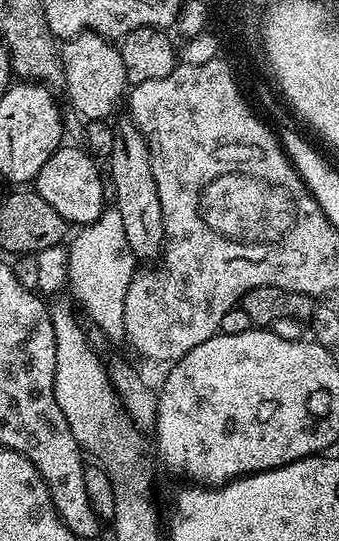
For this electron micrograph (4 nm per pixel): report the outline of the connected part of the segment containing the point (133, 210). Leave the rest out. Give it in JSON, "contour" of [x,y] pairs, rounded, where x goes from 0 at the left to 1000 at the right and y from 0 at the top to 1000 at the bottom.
{"contour":[[[351,214],[345,222],[333,226],[330,237],[336,255],[330,257],[327,279],[319,285],[319,298],[324,298],[319,335],[322,340],[324,335],[336,340],[336,357],[330,349],[330,379],[333,384],[354,390],[354,407],[366,412],[366,434],[378,440],[378,457],[395,468],[398,477],[404,477],[410,484],[431,482],[419,486],[442,486],[475,470],[481,447],[490,442],[484,397],[475,396],[472,362],[469,355],[460,353],[460,331],[448,323],[442,281],[431,270],[425,250],[395,233],[395,226],[383,222],[381,214]]]}

